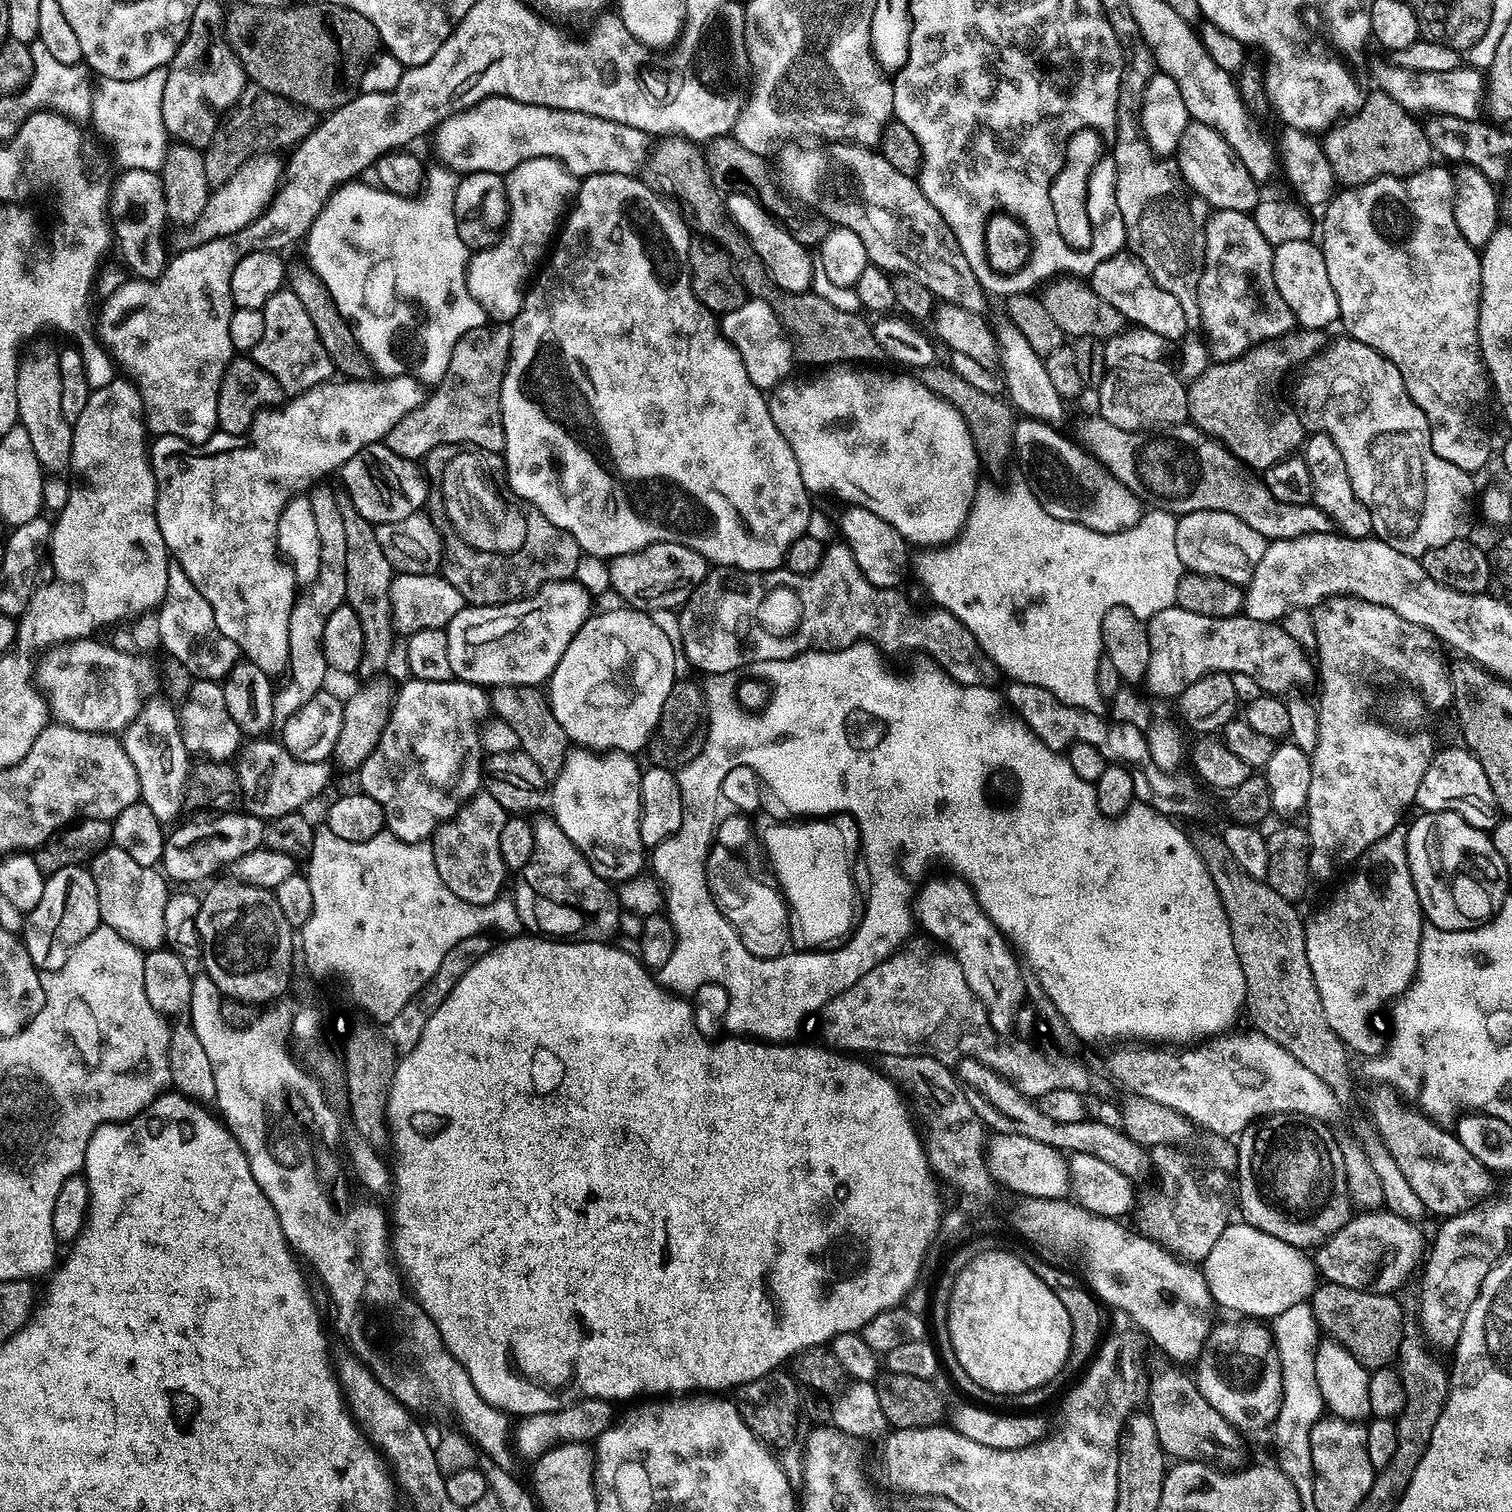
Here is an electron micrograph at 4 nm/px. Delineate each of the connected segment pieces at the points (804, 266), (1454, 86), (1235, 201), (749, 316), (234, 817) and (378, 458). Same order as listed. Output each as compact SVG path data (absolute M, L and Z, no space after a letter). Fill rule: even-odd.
M733 192L727 197L728 215L732 221L746 234L750 246L762 258L768 275L772 281L782 290L787 292L806 292L813 287L814 260L808 257L809 249L799 244L792 237L787 227L783 228L781 221L772 213L767 212L763 206L756 201L755 196L747 196L745 192ZM813 268L813 270L812 270Z
M1399 62L1380 64L1376 68L1375 87L1390 94L1398 106L1413 114L1428 112L1432 116L1477 119L1482 112L1482 101L1486 96L1486 80L1477 69L1461 66L1445 72L1415 72Z
M1189 122L1186 130L1182 130L1174 159L1180 165L1180 173L1184 175L1188 187L1213 209L1238 210L1250 214L1259 206L1262 199L1261 185L1252 177L1250 170L1242 166L1238 154L1234 154L1218 130L1210 130L1210 126L1205 124Z
M745 299L738 310L730 310L719 317L720 330L725 338L738 350L750 382L761 390L771 390L789 375L792 368L792 344L788 341L789 333L781 323L775 310L764 300Z
M224 810L213 820L208 820L205 824L200 824L192 832L192 837L189 838L188 844L184 844L184 836L180 832L171 833L170 838L164 841L164 859L162 861L162 872L169 881L175 882L180 886L192 886L195 880L204 880L211 872L218 868L230 866L238 858L242 858L242 854L250 854L254 850L258 850L264 844L264 834L266 831L265 825L260 817L250 816L243 810Z
M384 442L371 444L354 454L354 458L345 462L338 474L344 478L344 486L348 490L347 499L356 507L358 514L362 514L362 518L374 526L402 522L402 518L417 515L423 509L420 507L428 500L430 484L421 465L391 452Z

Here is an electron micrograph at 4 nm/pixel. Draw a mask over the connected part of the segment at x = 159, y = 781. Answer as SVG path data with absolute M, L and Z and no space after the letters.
M164 698L145 699L140 713L124 729L122 743L138 774L140 800L154 810L154 818L162 822L174 819L184 808L184 788L190 771L190 753L182 742L177 709Z

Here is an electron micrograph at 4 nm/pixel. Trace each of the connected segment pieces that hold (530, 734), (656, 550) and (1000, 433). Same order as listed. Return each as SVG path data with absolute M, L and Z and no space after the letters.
M497 684L490 692L490 708L502 722L514 729L514 734L518 734L519 751L530 754L530 758L538 762L538 770L542 770L544 776L555 778L562 770L570 741L558 718L554 718L547 695L531 684Z
M673 540L647 544L642 550L613 556L607 561L611 591L621 596L630 608L638 608L649 614L659 608L679 609L690 594L708 577L710 562L690 546L682 546Z
M937 362L929 367L919 369L919 380L931 392L943 397L944 400L951 401L956 409L960 411L968 424L972 441L976 443L976 450L980 453L981 457L1000 456L1004 451L1009 451L1012 448L1013 409L999 395L991 396L982 390L974 390L974 386L970 386L955 370L950 366L943 368L942 364Z

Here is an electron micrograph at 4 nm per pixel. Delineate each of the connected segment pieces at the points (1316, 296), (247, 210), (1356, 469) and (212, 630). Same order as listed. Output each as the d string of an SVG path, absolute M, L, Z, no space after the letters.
M1299 240L1277 244L1272 250L1272 265L1274 286L1278 286L1278 294L1282 294L1282 302L1290 306L1299 327L1328 330L1332 323L1335 325L1339 321L1338 294L1334 294L1334 286L1330 286L1326 258L1319 243Z
M279 155L251 156L237 172L232 173L225 184L213 187L206 208L187 229L189 240L187 243L197 246L207 243L208 240L217 240L220 236L241 232L247 224L254 223L263 215L282 184L282 162L280 166L280 160L276 156Z
M1340 334L1337 340L1329 339L1324 347L1299 369L1299 372L1300 377L1296 380L1296 389L1293 390L1292 396L1290 395L1290 403L1296 409L1298 418L1304 423L1305 429L1309 433L1326 434L1332 439L1334 446L1338 446L1338 451L1342 453L1342 458L1346 462L1346 474L1350 474L1350 486L1354 486L1354 494L1358 494L1362 506L1366 506L1366 510L1370 510L1372 535L1376 539L1394 546L1394 550L1402 550L1402 554L1419 558L1438 546L1446 546L1446 542L1462 540L1469 535L1468 531L1472 528L1472 512L1474 516L1474 497L1478 492L1478 487L1476 488L1475 482L1472 481L1475 480L1473 473L1458 470L1458 466L1454 466L1454 462L1446 462L1446 458L1438 458L1438 454L1434 454L1432 435L1430 426L1426 422L1426 414L1422 414L1422 410L1418 410L1414 398L1410 398L1410 394L1402 382L1402 374L1398 374L1398 366L1394 366L1394 362L1390 362L1385 356L1378 354L1378 350L1366 346L1366 342L1358 342L1350 335Z
M169 559L168 577L166 578L166 594L164 602L158 609L160 617L156 620L156 628L160 631L160 640L164 643L164 652L178 658L182 665L190 670L194 677L201 680L223 681L233 667L241 659L240 648L218 630L212 617L212 607L202 594L186 578L186 570L177 560Z

